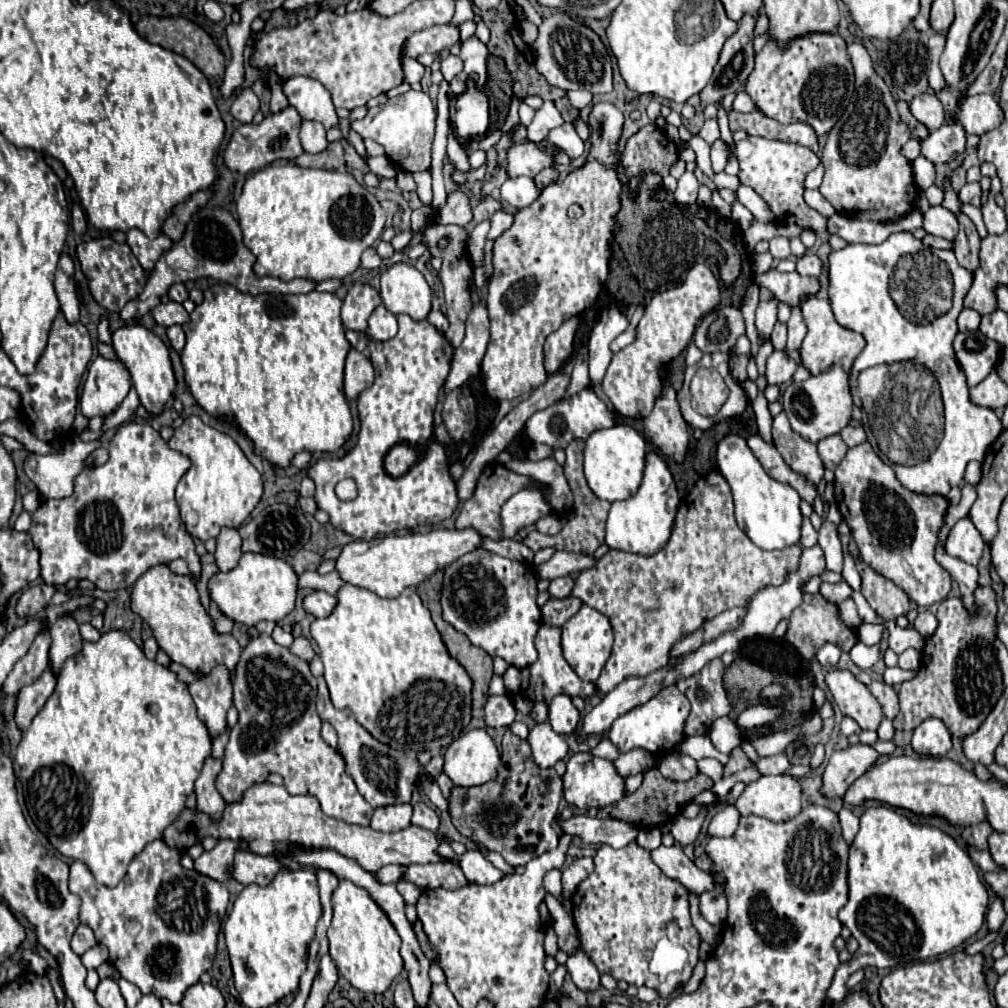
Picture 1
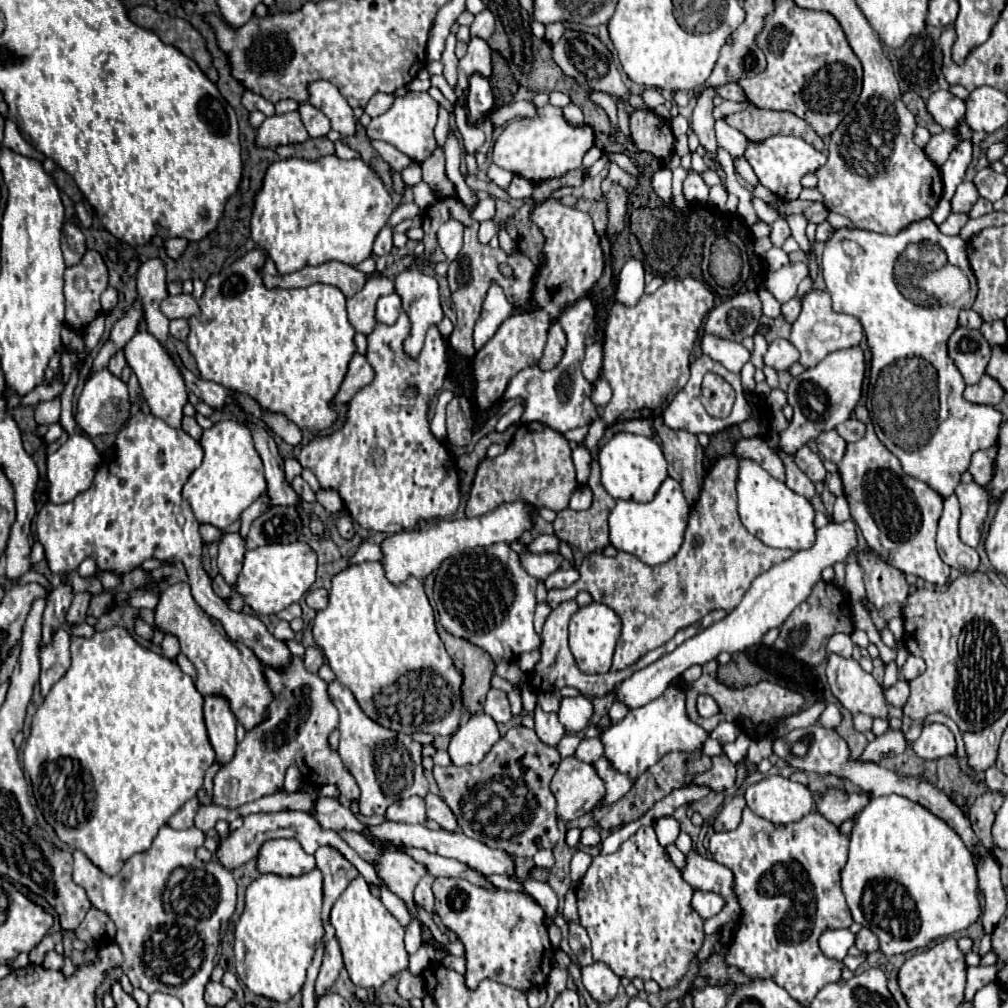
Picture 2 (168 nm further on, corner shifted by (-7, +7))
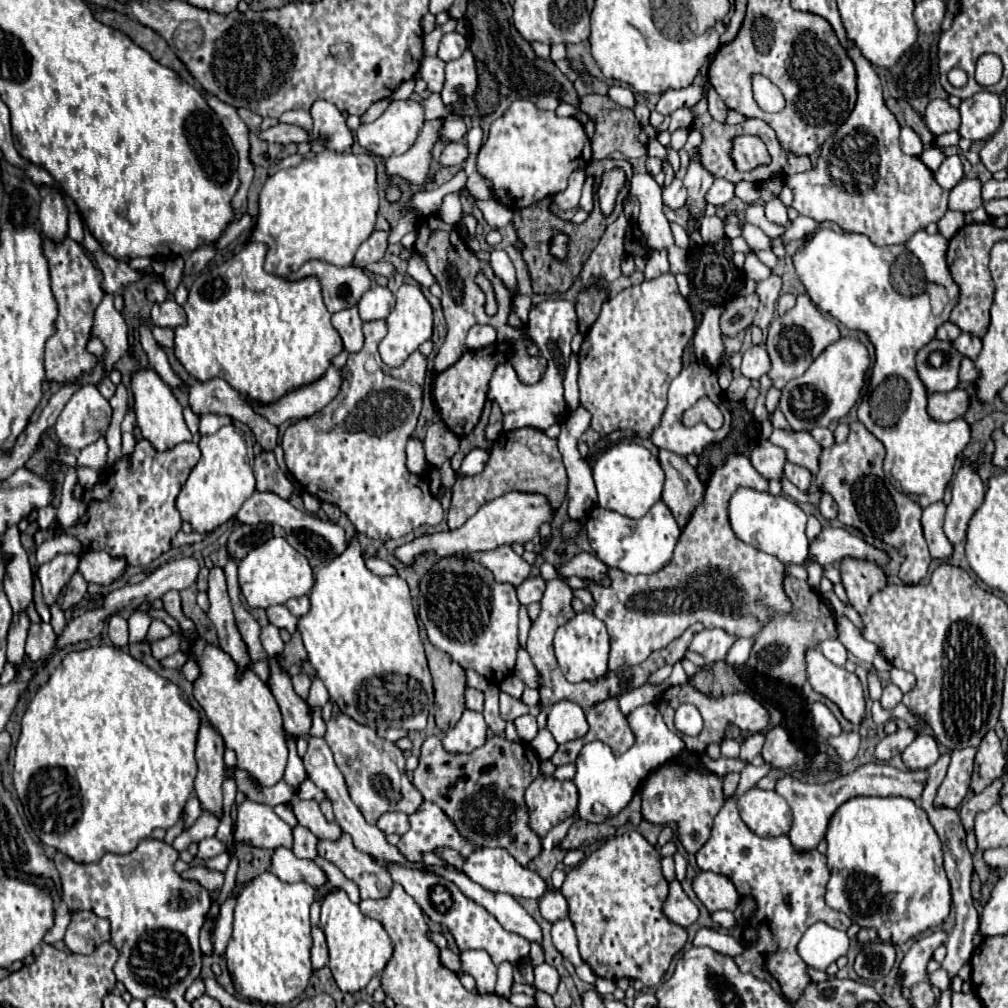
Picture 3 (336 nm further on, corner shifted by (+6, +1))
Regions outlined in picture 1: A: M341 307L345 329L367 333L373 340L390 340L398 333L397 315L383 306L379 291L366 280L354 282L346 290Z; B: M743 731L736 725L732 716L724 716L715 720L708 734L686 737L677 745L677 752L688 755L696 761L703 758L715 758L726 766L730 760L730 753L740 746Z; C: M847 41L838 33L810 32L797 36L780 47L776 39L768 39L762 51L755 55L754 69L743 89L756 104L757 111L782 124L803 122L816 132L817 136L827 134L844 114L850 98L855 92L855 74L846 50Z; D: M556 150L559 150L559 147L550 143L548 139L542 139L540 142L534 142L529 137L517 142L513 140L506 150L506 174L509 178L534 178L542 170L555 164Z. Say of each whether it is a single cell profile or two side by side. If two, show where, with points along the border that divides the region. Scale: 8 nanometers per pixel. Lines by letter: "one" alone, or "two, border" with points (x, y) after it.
A: two, border (382, 304), (380, 303), (367, 319), (367, 332)
B: two, border (707, 735), (711, 743), (718, 750), (728, 754)
C: one
D: one

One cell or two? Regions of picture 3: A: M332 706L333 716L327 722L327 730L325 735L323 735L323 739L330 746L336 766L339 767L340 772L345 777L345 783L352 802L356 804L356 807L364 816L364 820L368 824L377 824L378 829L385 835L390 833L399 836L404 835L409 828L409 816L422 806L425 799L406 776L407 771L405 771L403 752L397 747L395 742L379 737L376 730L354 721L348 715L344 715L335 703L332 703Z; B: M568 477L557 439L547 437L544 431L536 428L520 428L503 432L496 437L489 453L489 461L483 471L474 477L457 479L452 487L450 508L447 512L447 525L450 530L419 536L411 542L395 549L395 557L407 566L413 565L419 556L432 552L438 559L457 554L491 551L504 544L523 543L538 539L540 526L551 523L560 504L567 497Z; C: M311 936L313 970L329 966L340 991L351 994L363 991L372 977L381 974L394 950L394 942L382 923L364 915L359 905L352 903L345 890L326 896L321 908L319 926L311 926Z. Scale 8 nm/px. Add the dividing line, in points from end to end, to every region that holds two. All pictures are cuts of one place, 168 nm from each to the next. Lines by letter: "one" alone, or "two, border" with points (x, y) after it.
A: two, border (409, 815), (398, 810), (392, 810), (384, 812), (376, 821), (377, 823)
B: two, border (556, 510), (541, 492), (510, 490), (485, 502), (460, 526), (450, 530)
C: two, border (318, 926), (321, 928), (326, 941), (329, 965)

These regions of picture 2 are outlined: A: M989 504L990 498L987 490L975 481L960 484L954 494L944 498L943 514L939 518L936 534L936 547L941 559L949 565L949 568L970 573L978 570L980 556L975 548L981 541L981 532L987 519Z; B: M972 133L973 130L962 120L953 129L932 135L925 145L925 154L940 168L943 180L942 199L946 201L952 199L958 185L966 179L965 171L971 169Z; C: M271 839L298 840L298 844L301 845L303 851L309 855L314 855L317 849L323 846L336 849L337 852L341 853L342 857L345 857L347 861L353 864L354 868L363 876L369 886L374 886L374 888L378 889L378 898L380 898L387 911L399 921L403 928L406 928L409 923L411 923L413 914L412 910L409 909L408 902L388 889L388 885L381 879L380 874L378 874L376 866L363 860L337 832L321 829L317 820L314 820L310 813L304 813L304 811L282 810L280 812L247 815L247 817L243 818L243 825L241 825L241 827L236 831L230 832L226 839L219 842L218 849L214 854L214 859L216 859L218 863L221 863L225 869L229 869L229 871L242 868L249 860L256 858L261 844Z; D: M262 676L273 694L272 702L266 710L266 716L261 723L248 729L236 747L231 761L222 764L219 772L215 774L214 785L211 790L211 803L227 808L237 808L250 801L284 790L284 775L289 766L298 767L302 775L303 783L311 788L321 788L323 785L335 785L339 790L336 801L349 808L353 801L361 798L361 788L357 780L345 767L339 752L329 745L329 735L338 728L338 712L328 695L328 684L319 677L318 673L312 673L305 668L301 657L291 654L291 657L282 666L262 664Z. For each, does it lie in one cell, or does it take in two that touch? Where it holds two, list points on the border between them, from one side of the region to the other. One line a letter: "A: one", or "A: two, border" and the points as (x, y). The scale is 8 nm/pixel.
A: two, border (955, 494), (960, 512), (957, 526), (958, 536), (966, 544), (974, 548)
B: two, border (952, 129), (957, 137), (957, 142), (940, 168)
C: one
D: one

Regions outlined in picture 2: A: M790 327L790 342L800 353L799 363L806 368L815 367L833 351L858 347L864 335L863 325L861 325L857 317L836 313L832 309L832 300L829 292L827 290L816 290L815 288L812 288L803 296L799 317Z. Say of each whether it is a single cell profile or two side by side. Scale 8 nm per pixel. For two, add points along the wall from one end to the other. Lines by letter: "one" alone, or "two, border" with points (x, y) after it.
A: one

